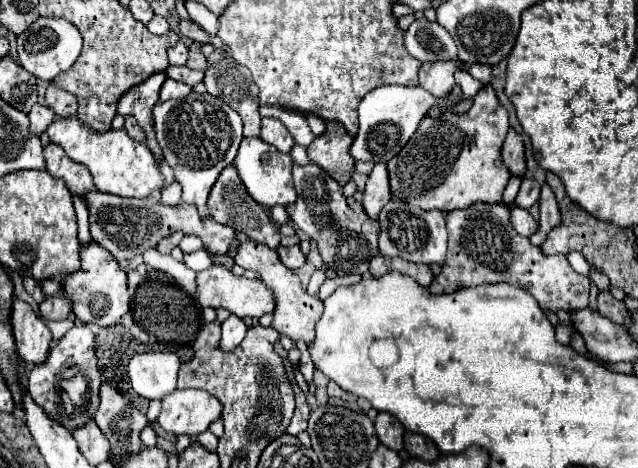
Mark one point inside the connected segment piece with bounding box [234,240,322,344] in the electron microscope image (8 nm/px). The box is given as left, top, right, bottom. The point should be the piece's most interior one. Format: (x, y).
(296, 313)

